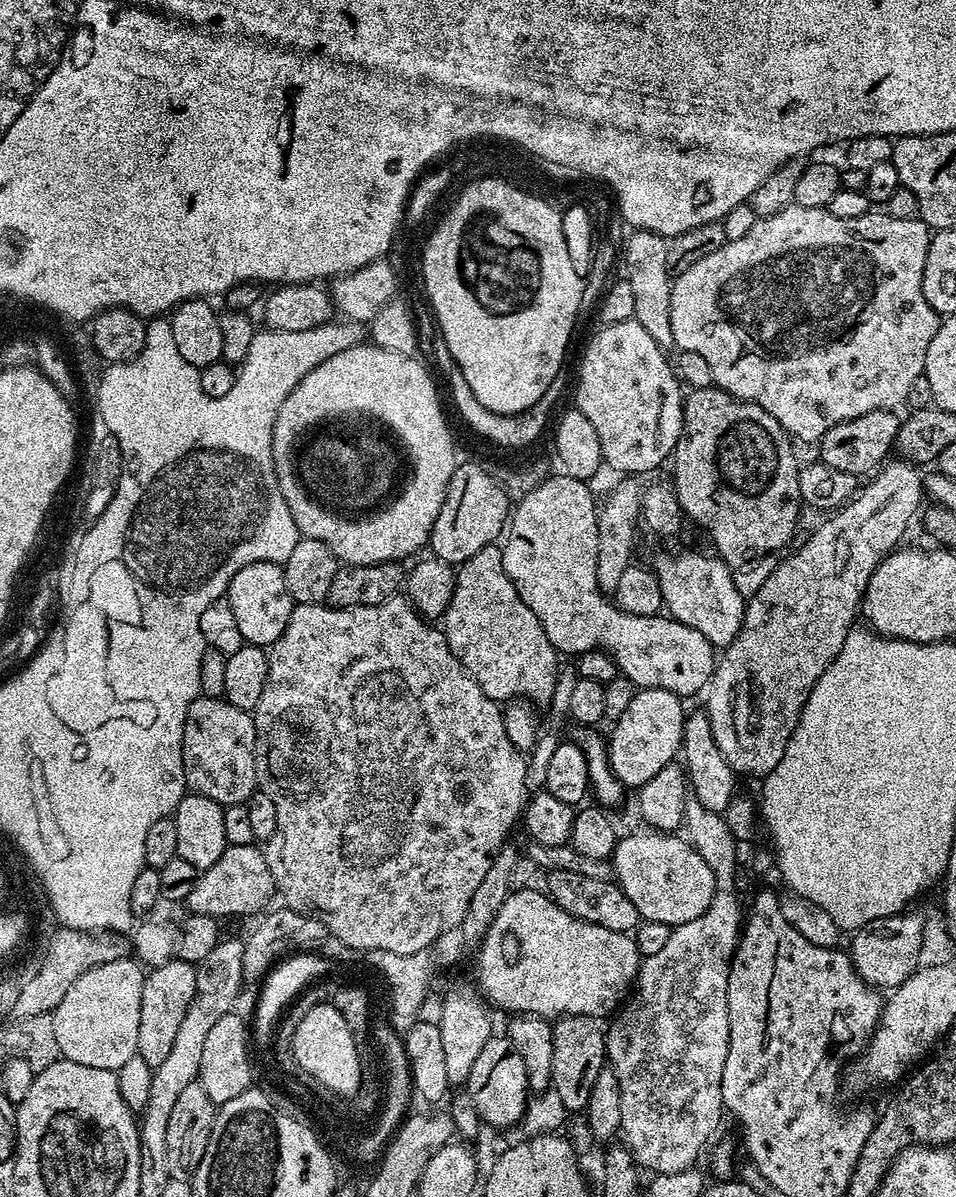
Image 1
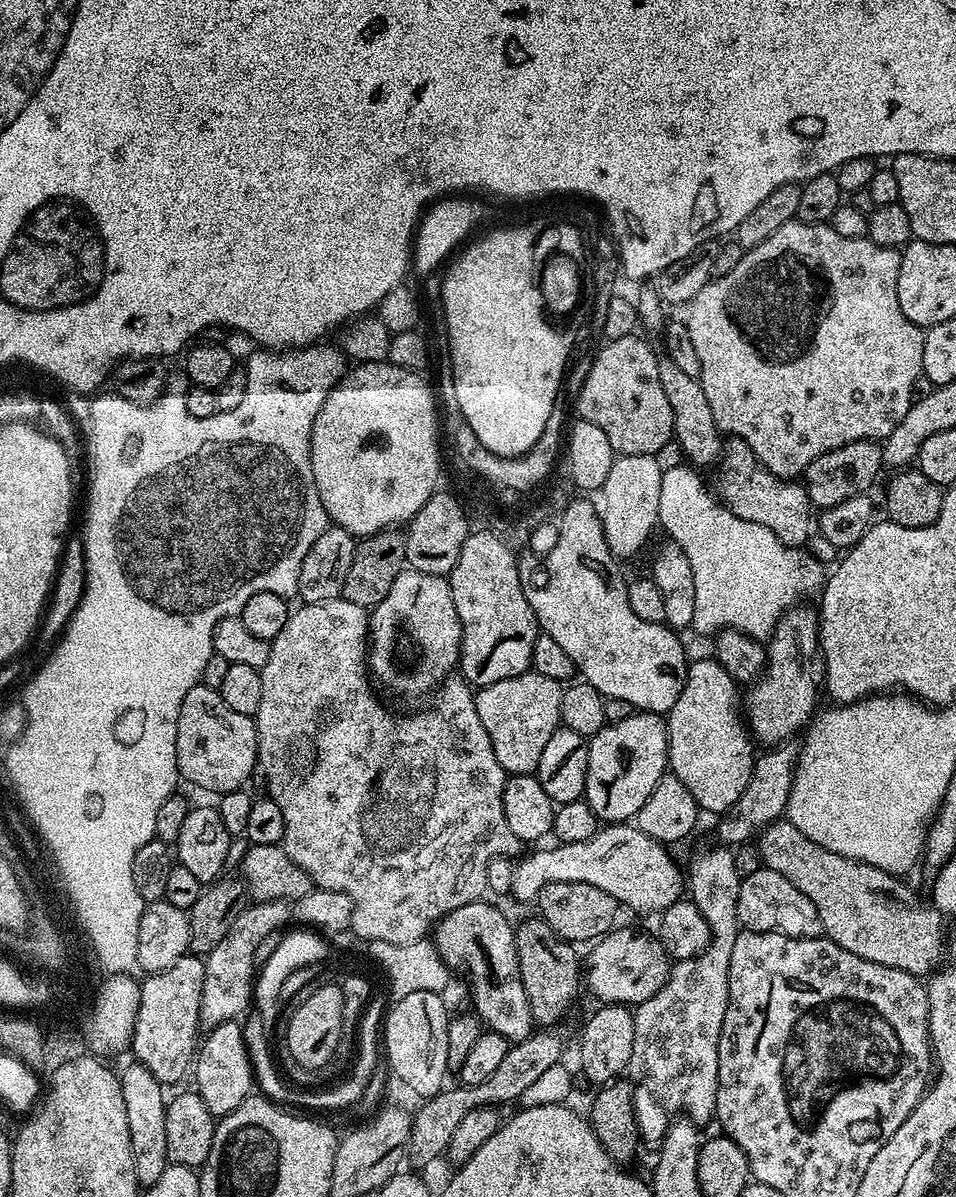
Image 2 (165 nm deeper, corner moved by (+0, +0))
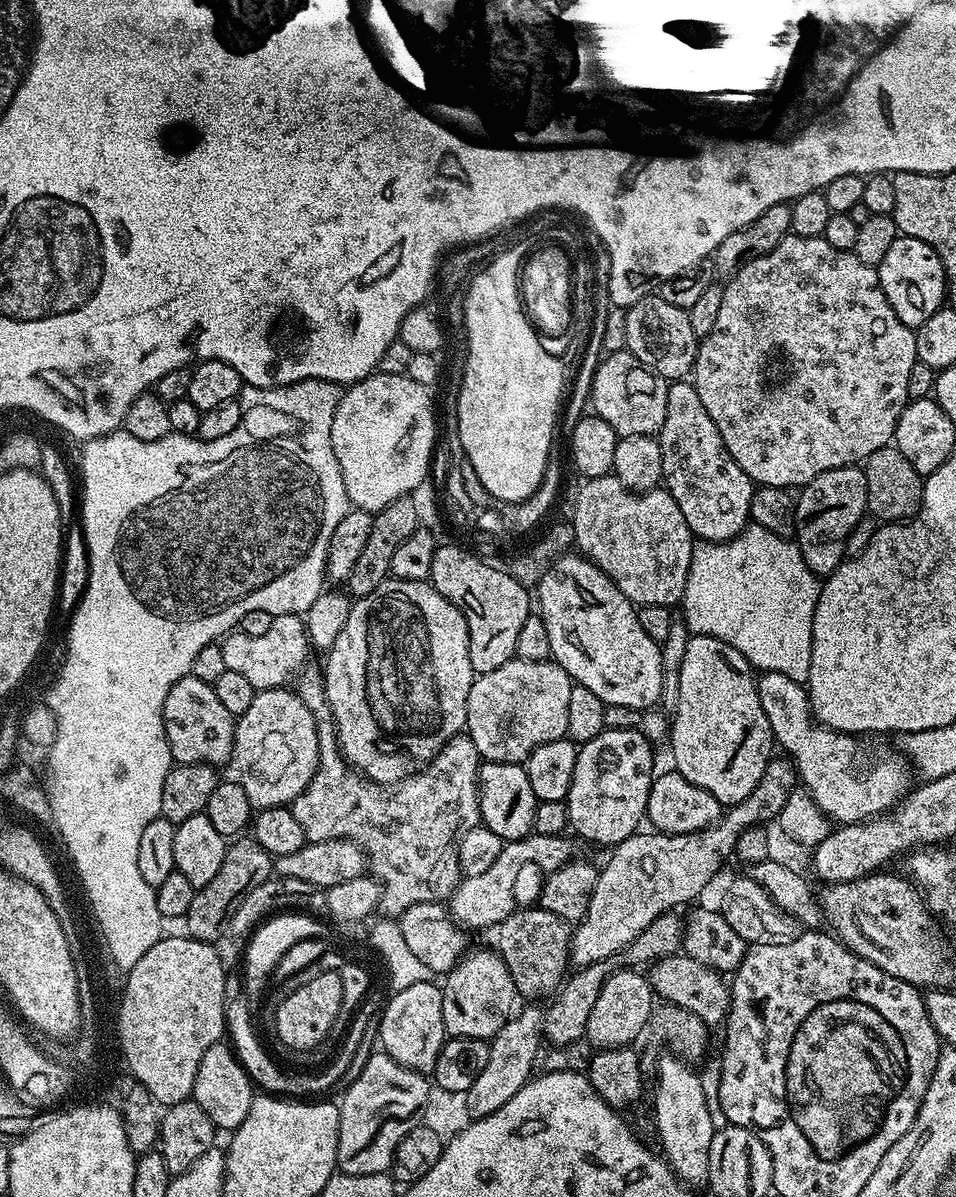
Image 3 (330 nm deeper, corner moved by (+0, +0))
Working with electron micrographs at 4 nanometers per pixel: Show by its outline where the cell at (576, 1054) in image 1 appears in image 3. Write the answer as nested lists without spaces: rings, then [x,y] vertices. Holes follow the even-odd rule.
[[[539,906],[519,907],[497,925],[495,951],[510,970],[516,991],[523,999],[549,997],[559,989],[570,966],[571,933],[571,925],[564,919]]]

